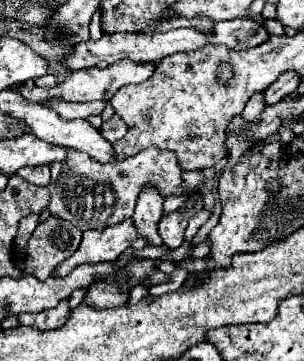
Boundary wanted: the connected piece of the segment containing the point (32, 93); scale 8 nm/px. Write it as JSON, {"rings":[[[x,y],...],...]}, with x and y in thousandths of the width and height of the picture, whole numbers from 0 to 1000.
{"rings":[[[391,166],[365,183],[352,183],[345,194],[332,188],[286,188],[286,194],[260,194],[260,199],[240,199],[227,205],[194,238],[181,244],[102,244],[89,249],[82,238],[69,238],[69,260],[76,271],[89,271],[95,283],[155,283],[168,271],[181,277],[220,277],[220,283],[306,283],[306,277],[365,277],[365,266],[398,244],[398,238],[418,238],[418,233],[464,233],[477,227],[497,199],[510,194],[510,177],[497,172],[477,172],[477,177],[444,177],[431,166]]]}

